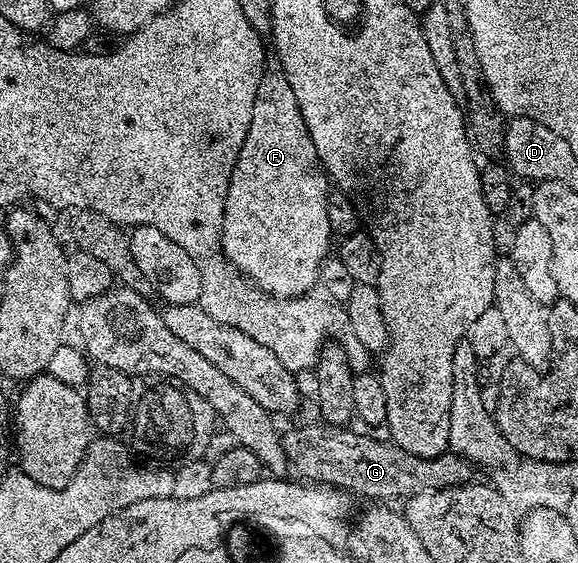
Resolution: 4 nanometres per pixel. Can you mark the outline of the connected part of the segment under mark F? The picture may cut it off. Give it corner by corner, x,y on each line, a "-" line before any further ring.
281,72
263,73
258,79
256,100
248,136
232,168
228,196
222,217
222,253
230,265
245,276
262,293
271,298
300,298
319,285
322,267
332,254
332,235
328,224
328,175
318,160
312,136
300,116
296,98

